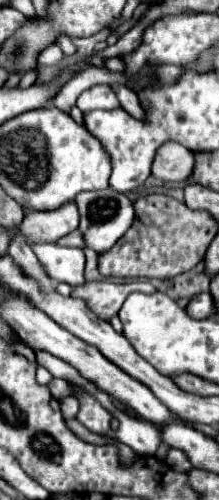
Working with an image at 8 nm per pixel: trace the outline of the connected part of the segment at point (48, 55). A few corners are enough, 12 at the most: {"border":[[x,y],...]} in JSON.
{"border":[[52,44],[39,55],[44,62],[58,64],[65,54],[59,44]]}

